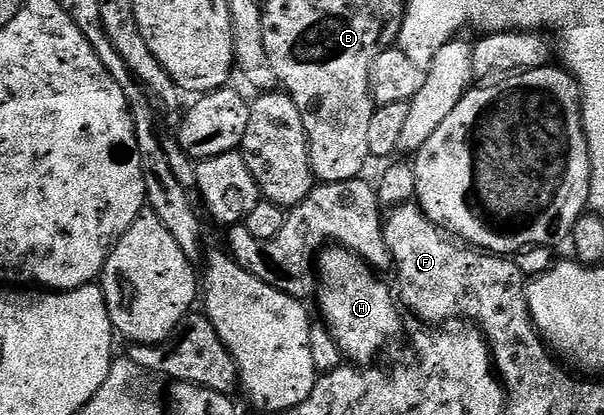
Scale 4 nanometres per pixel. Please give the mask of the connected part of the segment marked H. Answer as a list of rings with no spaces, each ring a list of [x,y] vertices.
[[[327,246],[317,257],[317,301],[327,319],[323,320],[342,355],[355,366],[370,365],[374,361],[371,359],[403,328],[392,285],[390,288],[374,275],[378,276],[348,248]]]

